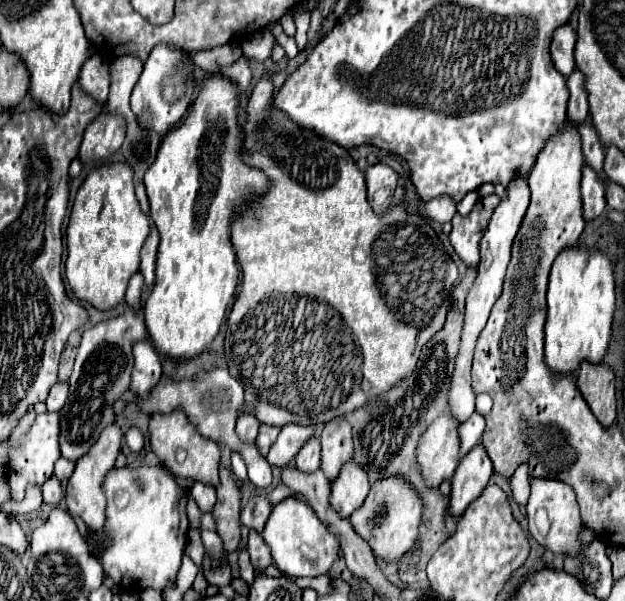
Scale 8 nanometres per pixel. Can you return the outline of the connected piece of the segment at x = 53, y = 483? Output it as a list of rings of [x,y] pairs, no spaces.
[[[51,477],[43,484],[43,503],[47,505],[56,505],[59,503],[59,499],[63,497],[63,491],[61,491],[61,485],[55,477]]]

